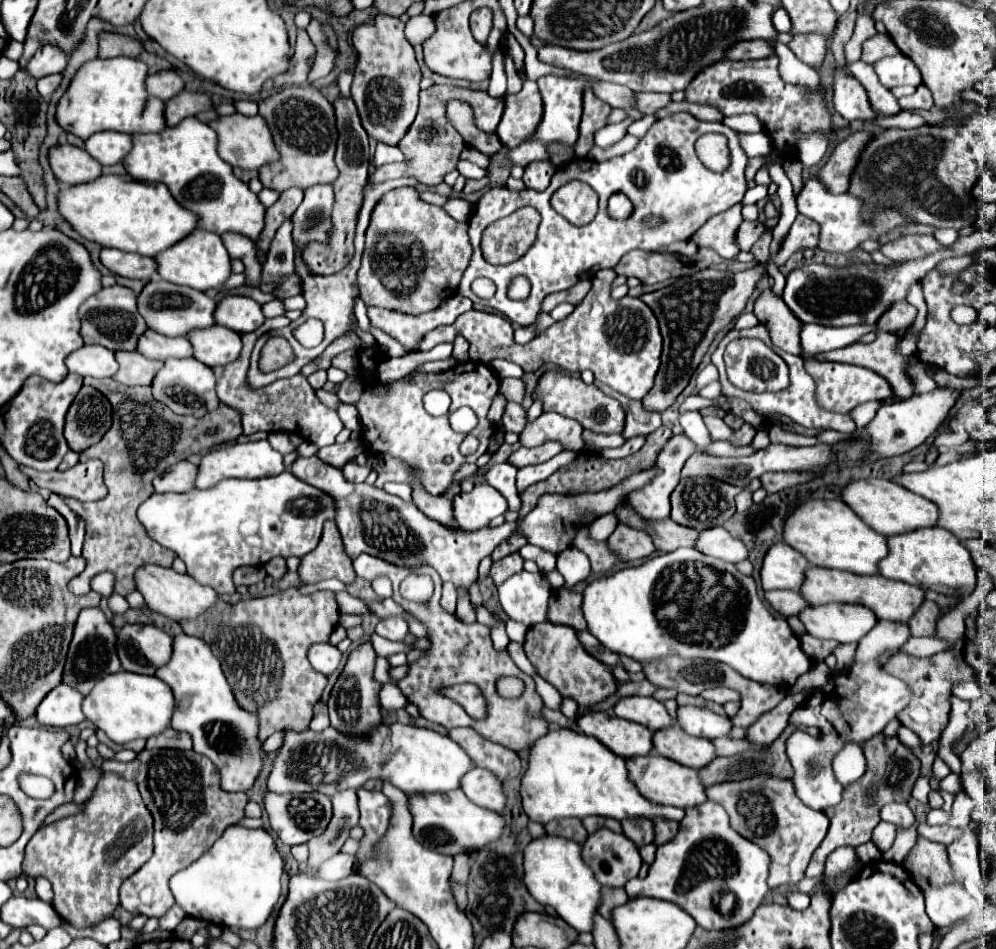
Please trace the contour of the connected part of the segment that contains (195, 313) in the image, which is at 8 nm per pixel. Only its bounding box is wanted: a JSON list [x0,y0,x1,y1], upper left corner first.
[137,278,215,336]

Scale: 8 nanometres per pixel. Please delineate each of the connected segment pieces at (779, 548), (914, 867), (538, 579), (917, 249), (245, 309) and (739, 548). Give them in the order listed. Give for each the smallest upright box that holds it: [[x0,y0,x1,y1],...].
[[761,542,809,590],[901,836,953,886],[499,570,551,627],[879,234,941,262],[217,296,265,332],[693,526,749,562]]

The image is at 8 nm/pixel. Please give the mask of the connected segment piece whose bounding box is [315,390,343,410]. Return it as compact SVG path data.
M317 390L315 392L317 394L317 398L327 406L327 408L331 408L331 410L337 410L343 402L335 396L335 394L331 394L331 392L325 392L325 390Z

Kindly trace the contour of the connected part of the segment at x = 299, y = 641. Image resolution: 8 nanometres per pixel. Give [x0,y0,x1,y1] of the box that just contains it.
[179,588,339,742]

